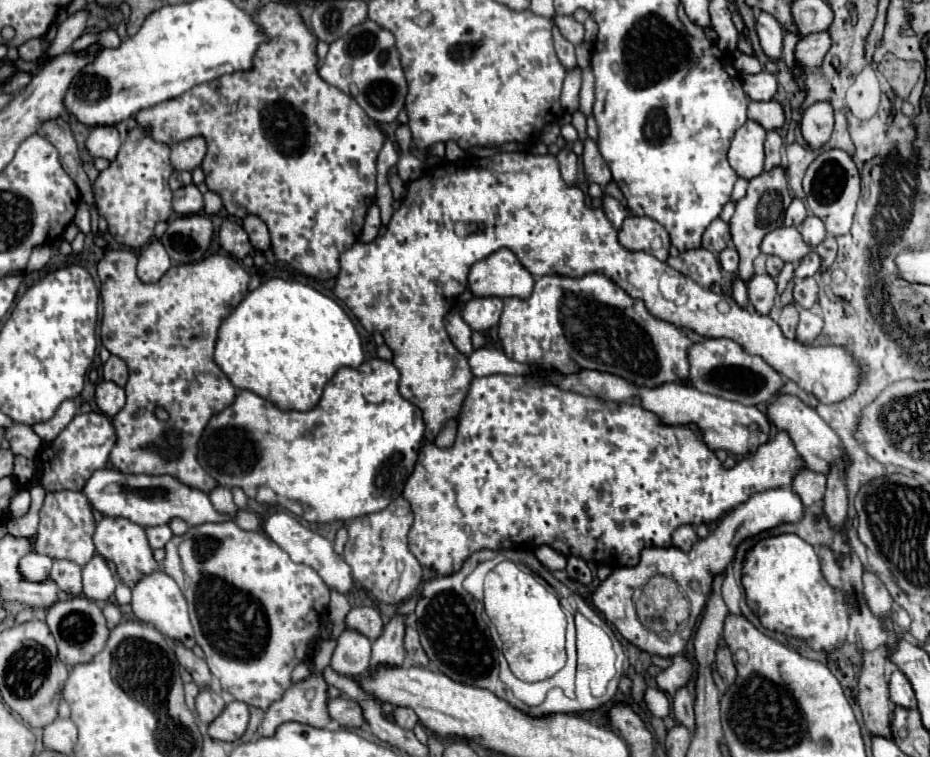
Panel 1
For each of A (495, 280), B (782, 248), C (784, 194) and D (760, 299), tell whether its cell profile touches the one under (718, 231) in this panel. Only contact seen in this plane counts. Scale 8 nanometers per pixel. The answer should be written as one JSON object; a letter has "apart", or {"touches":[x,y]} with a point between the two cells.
{"A":"apart","B":"apart","C":{"touches":[729,233]},"D":"apart"}

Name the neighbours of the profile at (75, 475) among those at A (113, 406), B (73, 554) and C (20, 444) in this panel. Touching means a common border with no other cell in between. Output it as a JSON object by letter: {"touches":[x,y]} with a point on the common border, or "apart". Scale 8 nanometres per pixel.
{"A":{"touches":[104,413]},"B":{"touches":[65,489]},"C":{"touches":[39,452]}}

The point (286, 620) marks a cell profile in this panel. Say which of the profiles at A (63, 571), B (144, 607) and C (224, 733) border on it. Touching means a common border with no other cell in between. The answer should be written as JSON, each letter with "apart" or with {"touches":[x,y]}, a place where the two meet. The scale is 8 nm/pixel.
{"A":"apart","B":{"touches":[190,619]},"C":{"touches":[241,701]}}

